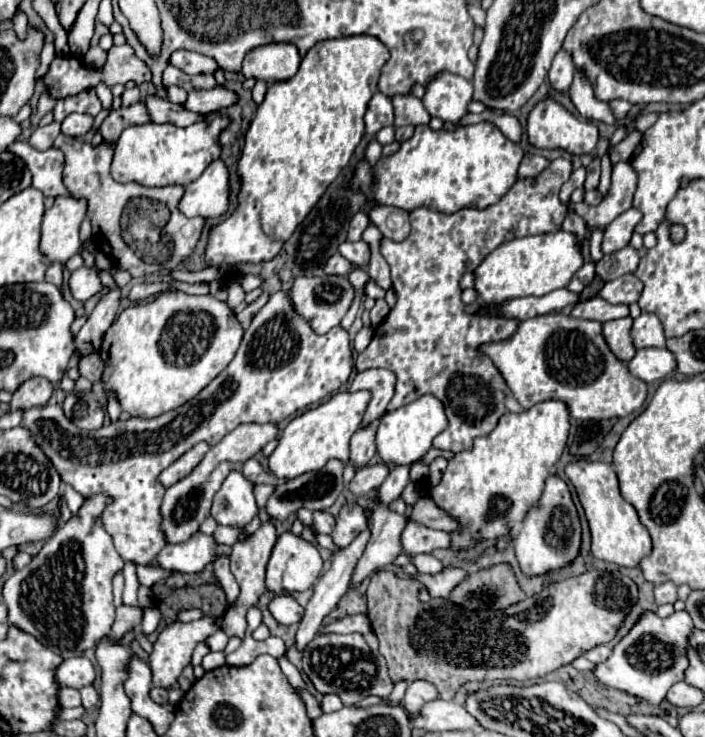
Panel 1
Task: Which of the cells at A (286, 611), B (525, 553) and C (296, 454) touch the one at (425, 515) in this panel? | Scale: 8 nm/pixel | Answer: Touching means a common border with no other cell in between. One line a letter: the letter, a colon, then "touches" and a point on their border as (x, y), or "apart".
A: apart
B: apart
C: apart

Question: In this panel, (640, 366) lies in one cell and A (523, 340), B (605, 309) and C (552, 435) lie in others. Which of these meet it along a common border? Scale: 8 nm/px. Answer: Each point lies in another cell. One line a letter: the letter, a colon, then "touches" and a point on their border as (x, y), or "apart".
A: touches (635, 376)
B: apart
C: apart

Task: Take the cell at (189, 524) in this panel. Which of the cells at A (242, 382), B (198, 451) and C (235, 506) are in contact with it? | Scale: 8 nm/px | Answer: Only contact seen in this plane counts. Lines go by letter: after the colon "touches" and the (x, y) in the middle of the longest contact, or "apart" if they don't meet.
A: touches (237, 426)
B: touches (190, 471)
C: touches (220, 487)

